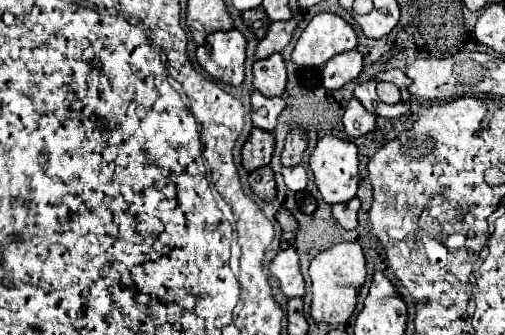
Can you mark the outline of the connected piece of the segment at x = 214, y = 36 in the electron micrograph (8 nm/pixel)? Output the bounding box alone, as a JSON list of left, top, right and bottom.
[196,30,246,86]

